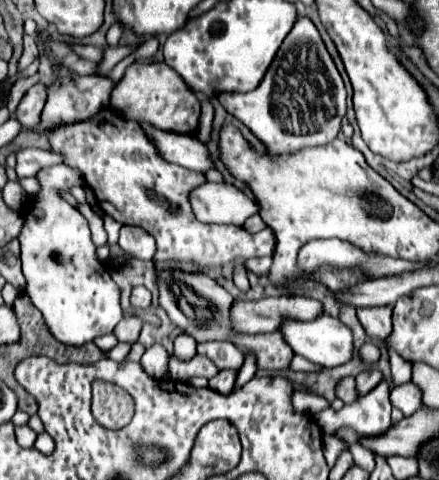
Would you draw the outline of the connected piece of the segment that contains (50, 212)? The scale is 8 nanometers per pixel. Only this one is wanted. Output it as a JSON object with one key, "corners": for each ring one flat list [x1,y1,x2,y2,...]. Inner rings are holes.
{"corners":[[58,164,44,168,36,178,42,186,40,200,24,210,26,224,20,234,22,274,26,278,24,294,44,314,56,340,80,346,92,342,96,336,110,334,124,318,120,308,120,288,110,278,108,266,96,256,88,220,58,194,58,190,80,186,84,182,82,174,66,164]]}

